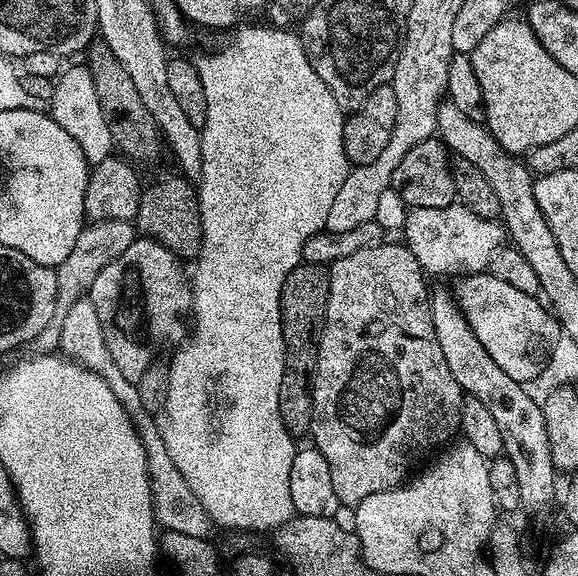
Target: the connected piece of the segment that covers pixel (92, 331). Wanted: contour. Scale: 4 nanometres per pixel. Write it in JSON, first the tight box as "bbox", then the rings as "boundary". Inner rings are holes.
{"bbox":[58,299,215,538],"boundary":[[[83,299],[68,306],[61,317],[60,339],[58,340],[61,356],[69,357],[83,369],[100,375],[100,379],[104,383],[108,383],[112,395],[116,395],[118,402],[126,408],[127,413],[133,418],[134,428],[142,437],[142,446],[146,452],[148,475],[150,476],[150,490],[154,492],[155,521],[163,530],[171,529],[172,531],[181,531],[184,535],[209,538],[211,536],[210,529],[215,528],[214,521],[208,515],[208,511],[204,511],[200,499],[196,499],[192,487],[188,487],[184,475],[180,475],[176,463],[172,463],[172,455],[168,455],[168,447],[162,438],[159,422],[153,421],[150,417],[138,417],[144,413],[144,406],[138,394],[137,384],[124,379],[124,371],[120,371],[120,367],[116,367],[116,362],[109,354],[108,346],[104,341],[104,329],[96,308],[88,299]]]}

